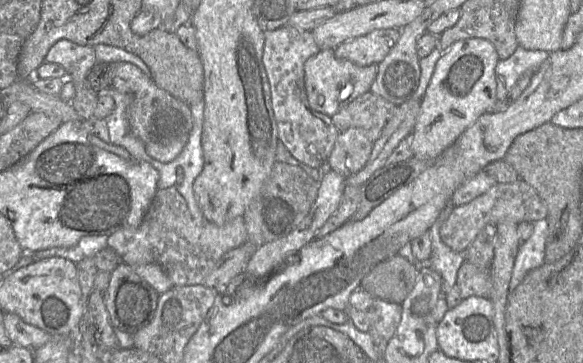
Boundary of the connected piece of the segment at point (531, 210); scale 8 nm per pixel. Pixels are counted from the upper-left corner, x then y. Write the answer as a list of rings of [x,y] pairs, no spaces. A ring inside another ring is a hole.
[[[519,179],[513,183],[497,183],[484,194],[469,203],[455,206],[440,227],[441,240],[453,251],[466,251],[477,234],[486,225],[496,225],[502,221],[517,224],[523,221],[535,222],[547,217],[547,207],[536,190]]]

